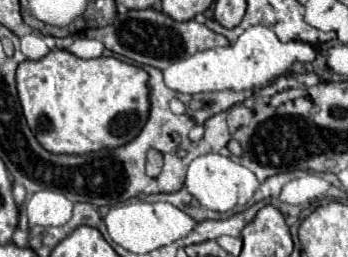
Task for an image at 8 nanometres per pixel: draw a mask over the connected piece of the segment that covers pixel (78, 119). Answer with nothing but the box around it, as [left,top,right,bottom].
[17,49,149,155]

